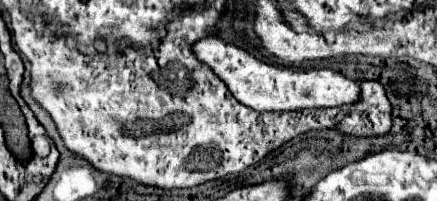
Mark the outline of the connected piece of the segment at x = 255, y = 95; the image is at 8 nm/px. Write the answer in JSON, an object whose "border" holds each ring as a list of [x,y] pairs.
{"border":[[[215,37],[199,39],[193,45],[193,55],[205,63],[233,93],[237,101],[255,111],[299,111],[299,109],[319,109],[319,107],[341,107],[361,101],[361,87],[347,79],[345,75],[331,69],[309,69],[309,71],[291,71],[279,69],[267,63],[257,61],[253,55],[243,49],[225,43]]]}

